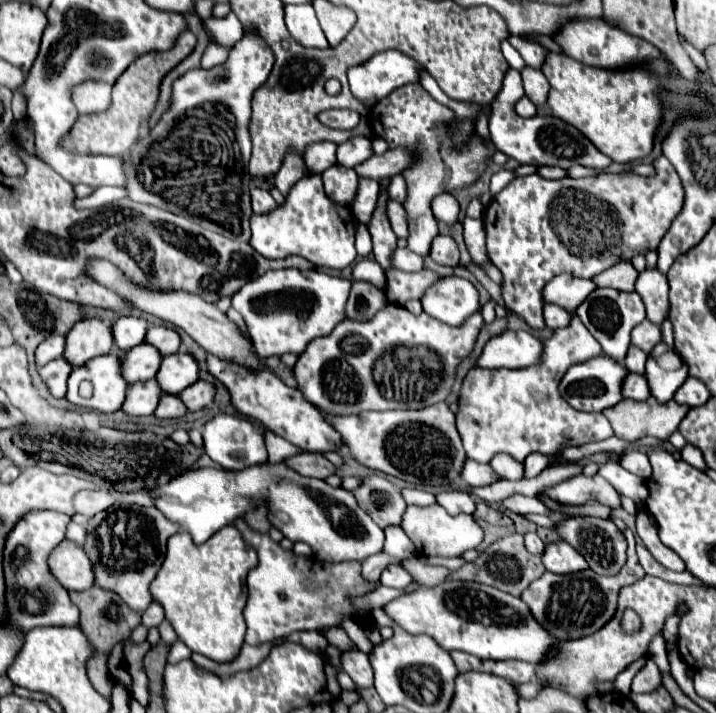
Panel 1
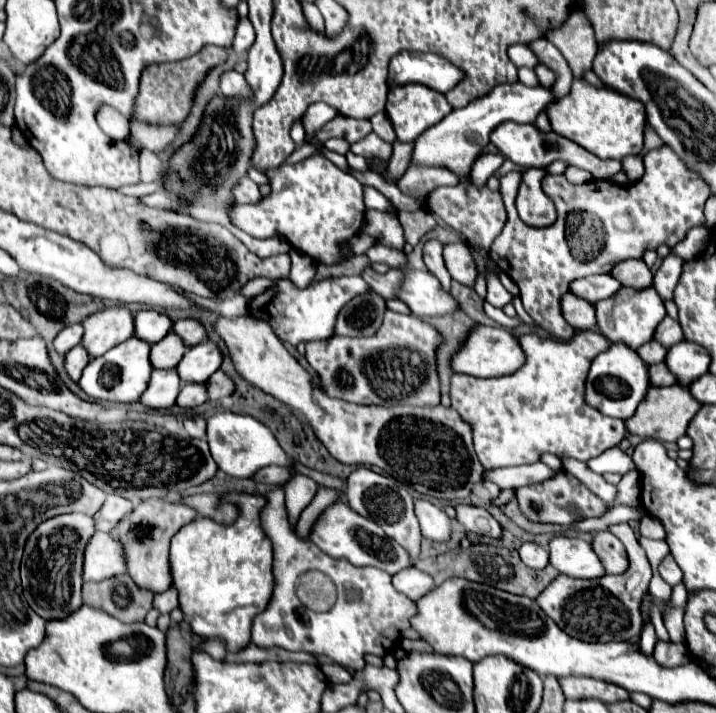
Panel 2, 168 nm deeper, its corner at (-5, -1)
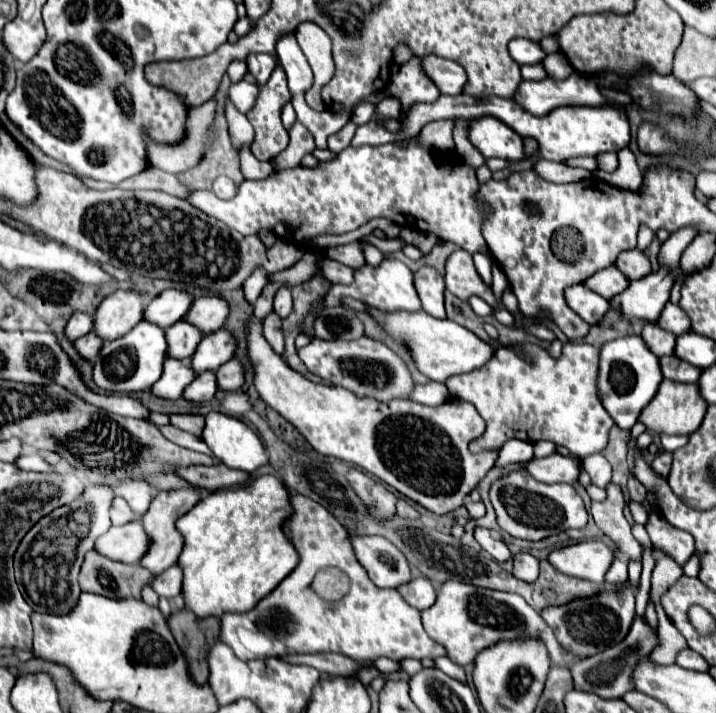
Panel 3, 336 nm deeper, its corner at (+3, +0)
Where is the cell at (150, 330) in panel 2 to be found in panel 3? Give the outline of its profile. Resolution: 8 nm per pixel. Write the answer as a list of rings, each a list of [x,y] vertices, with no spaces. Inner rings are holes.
[[[164,290],[144,308],[144,320],[150,324],[160,324],[160,328],[168,328],[174,322],[182,320],[192,304],[192,296],[178,290]]]

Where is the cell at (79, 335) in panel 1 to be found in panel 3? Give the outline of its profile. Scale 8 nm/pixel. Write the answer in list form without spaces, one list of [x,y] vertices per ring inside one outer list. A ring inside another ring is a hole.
[[[116,290],[108,298],[104,298],[94,312],[94,332],[102,336],[104,342],[116,340],[142,320],[142,308],[144,304],[140,294]]]

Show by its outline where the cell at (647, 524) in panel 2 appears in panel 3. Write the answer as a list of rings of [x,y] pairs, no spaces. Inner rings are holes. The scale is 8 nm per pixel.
[[[652,512],[648,516],[646,532],[654,548],[660,550],[664,556],[674,558],[674,562],[680,566],[684,566],[694,554],[694,538],[688,532],[672,528],[658,512]]]

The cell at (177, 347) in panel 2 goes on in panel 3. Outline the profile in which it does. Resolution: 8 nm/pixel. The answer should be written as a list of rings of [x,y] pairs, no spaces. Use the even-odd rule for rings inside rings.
[[[176,322],[174,326],[166,328],[166,356],[168,358],[188,358],[194,354],[198,342],[200,342],[200,332],[188,324],[188,322]]]

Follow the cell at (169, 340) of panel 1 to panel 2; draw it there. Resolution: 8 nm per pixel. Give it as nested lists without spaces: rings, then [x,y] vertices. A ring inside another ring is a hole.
[[[180,319],[174,323],[172,331],[178,333],[186,341],[186,345],[190,345],[190,347],[198,345],[200,341],[206,339],[206,329],[198,319]]]

